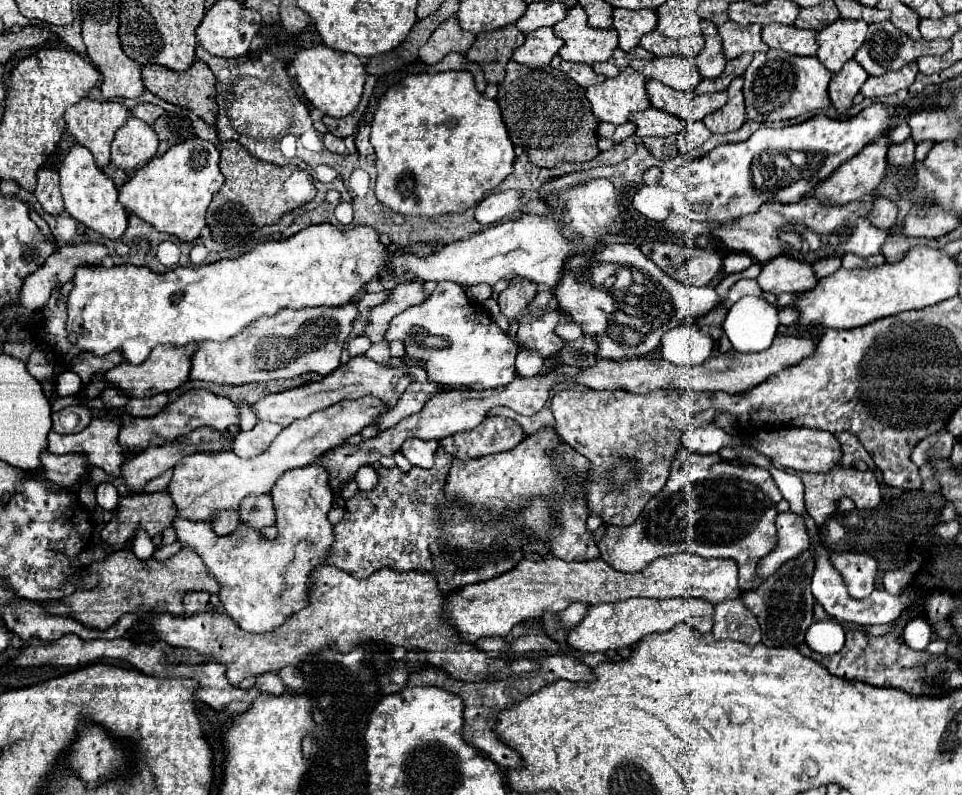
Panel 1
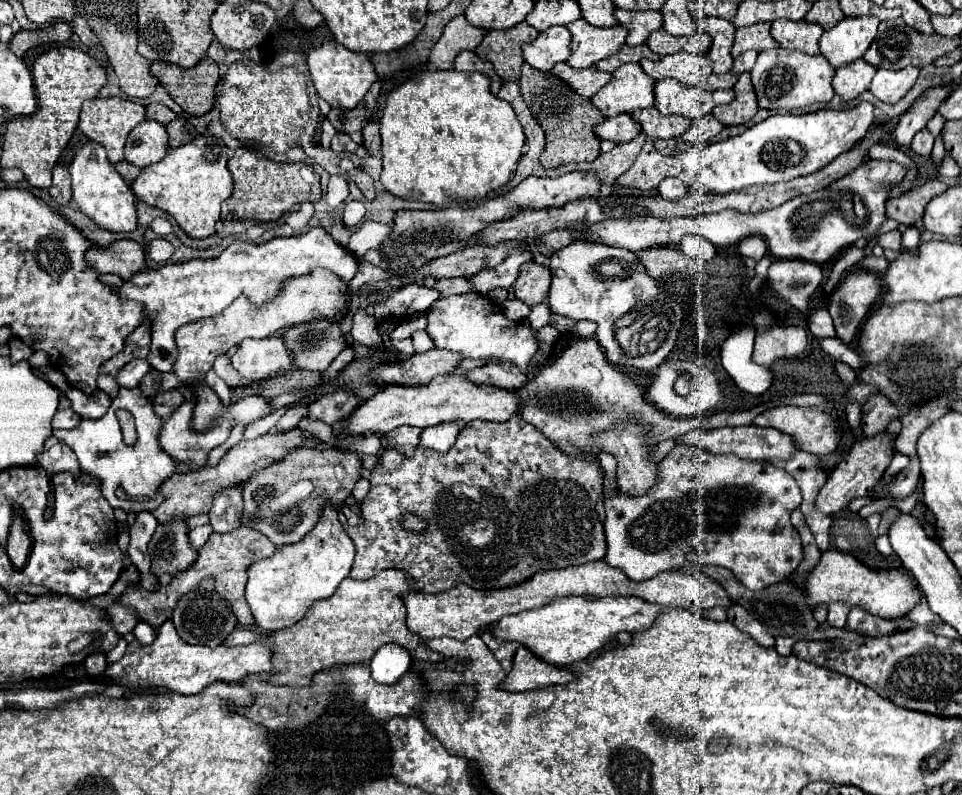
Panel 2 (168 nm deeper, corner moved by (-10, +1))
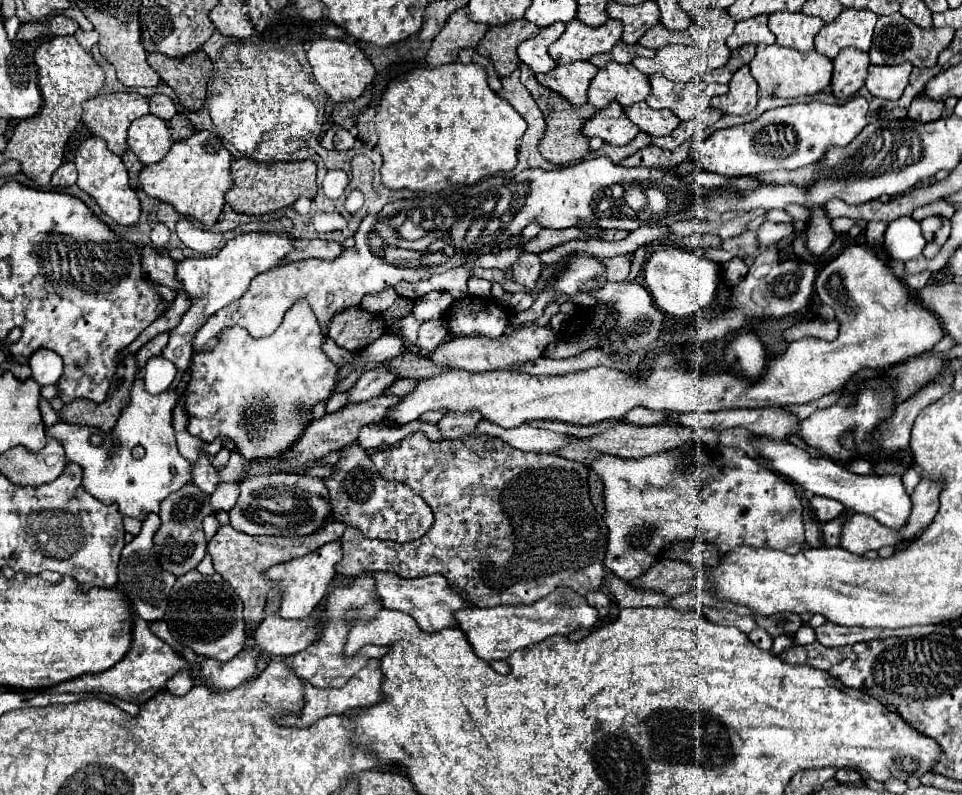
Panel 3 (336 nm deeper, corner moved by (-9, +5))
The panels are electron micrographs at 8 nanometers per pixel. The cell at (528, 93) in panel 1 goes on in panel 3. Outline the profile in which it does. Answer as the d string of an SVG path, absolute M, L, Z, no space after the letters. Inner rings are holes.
M521 65L521 83L523 83L523 85L529 89L529 93L533 95L533 99L535 99L535 103L539 105L539 109L541 109L541 113L543 113L543 117L545 117L545 123L547 123L545 135L543 135L543 139L539 141L539 151L541 151L541 155L543 155L547 161L555 163L555 165L569 165L571 161L581 161L581 159L585 159L585 157L591 153L591 149L589 149L589 139L581 135L581 127L585 125L585 121L589 121L589 119L597 113L597 109L595 109L591 103L585 103L585 105L577 107L577 105L569 103L565 97L561 97L559 93L555 93L555 91L543 87L541 83L537 83L535 73L533 73L527 65Z

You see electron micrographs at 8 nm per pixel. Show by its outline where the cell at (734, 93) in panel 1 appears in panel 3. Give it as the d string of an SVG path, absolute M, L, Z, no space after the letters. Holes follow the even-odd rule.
M747 65L735 71L733 79L729 81L729 93L711 99L711 107L719 109L721 113L735 113L745 115L757 105L757 83Z

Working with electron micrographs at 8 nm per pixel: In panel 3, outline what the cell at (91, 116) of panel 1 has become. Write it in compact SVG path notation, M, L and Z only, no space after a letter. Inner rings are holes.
M127 91L95 95L83 103L83 123L93 135L105 139L115 155L123 155L127 149L125 137L129 125L147 113L147 97Z

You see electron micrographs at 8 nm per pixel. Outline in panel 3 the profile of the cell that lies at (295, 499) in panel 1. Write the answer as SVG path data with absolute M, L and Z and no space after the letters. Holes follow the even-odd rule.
M333 541L305 557L291 559L287 563L279 563L271 567L265 573L265 577L273 579L277 587L283 589L283 601L279 607L279 615L283 619L301 619L309 615L311 611L315 611L331 587L331 581L335 577L335 563L339 563L339 559L341 559L341 547L339 547L339 541Z

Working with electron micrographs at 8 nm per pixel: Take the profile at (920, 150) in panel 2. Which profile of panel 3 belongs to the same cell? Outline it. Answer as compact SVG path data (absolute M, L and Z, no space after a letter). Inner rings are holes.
M919 93L913 99L907 117L915 119L915 121L929 123L929 121L937 121L943 115L943 109L945 109L943 101L935 101L935 99L929 99L925 93Z

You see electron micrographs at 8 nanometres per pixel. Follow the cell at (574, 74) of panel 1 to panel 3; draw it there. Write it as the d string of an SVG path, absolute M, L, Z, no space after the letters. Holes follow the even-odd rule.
M575 61L567 65L557 65L549 73L539 73L537 81L565 99L571 99L575 105L587 103L587 89L591 79L595 77L597 67L591 65L589 61Z

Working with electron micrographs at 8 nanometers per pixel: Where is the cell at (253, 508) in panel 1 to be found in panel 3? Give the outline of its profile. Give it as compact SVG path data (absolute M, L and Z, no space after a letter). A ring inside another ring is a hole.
M277 473L271 477L245 479L239 487L239 499L229 511L229 517L231 525L247 535L311 535L329 517L329 493L319 477Z

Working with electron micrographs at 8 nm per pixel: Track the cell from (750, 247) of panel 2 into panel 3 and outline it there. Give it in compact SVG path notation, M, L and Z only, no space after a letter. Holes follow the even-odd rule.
M765 221L757 229L757 239L759 239L761 247L769 247L775 241L779 241L783 237L789 237L789 235L793 235L793 225L789 225L789 223L771 223L771 221Z

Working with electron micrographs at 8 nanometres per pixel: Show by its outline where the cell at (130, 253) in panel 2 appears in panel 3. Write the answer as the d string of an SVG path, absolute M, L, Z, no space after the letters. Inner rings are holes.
M143 247L143 275L147 275L151 281L161 283L169 287L171 291L179 291L179 279L175 279L175 265L169 257L169 251L155 251L151 247Z

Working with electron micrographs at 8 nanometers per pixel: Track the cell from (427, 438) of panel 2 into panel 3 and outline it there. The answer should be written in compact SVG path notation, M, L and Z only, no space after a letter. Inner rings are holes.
M471 411L471 415L443 415L443 419L437 423L441 433L447 439L459 439L471 435L481 415L477 411Z

